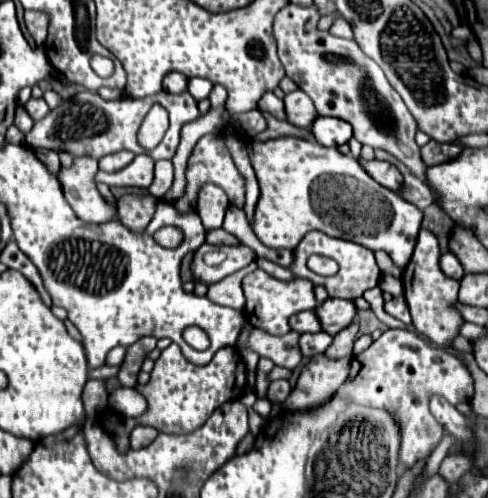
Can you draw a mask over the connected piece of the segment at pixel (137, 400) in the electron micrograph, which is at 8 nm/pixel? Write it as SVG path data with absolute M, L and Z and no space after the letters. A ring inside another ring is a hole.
M117 387L109 395L109 405L125 417L139 417L147 409L147 401L143 399L143 395L139 395L135 389L127 389L127 387Z

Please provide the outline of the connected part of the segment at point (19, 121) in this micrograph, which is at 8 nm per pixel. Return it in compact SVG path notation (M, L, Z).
M17 107L17 113L15 113L15 125L17 125L23 133L29 133L29 131L31 131L33 119L31 119L29 113L25 111L25 107Z

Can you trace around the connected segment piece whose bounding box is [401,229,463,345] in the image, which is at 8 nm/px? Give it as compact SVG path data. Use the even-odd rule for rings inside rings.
M421 229L413 257L411 257L409 265L405 267L401 281L405 287L405 299L407 299L411 317L413 317L413 321L417 321L417 329L421 333L425 333L437 345L449 345L449 341L457 335L459 325L463 323L461 315L453 307L453 303L457 301L459 281L443 275L443 271L439 269L439 255L441 253L439 253L435 235L427 229ZM419 269L421 269L421 273L419 273Z

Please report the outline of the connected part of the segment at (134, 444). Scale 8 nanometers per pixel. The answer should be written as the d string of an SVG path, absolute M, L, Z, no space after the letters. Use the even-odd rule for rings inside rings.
M137 425L131 431L131 449L143 449L147 447L155 437L159 435L159 431L155 427L147 427L147 425Z

